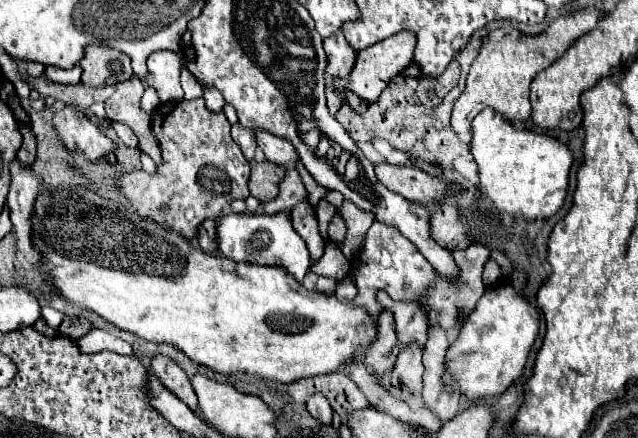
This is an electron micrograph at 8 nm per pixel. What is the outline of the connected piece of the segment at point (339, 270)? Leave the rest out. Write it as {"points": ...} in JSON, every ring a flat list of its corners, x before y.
{"points":[[327,241,323,257,311,265,311,271,321,277,331,277,335,281,343,281,345,275,349,273,349,261,345,259,341,249,333,241]]}

